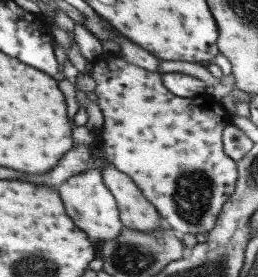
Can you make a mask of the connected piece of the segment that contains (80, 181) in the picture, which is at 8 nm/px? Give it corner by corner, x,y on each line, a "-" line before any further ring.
92,165
86,170
71,176
58,186
60,200
64,204
66,216
76,224
88,238
96,240
108,240
114,238
121,230
122,223
119,219
119,212
110,191
105,187
101,179
101,172

